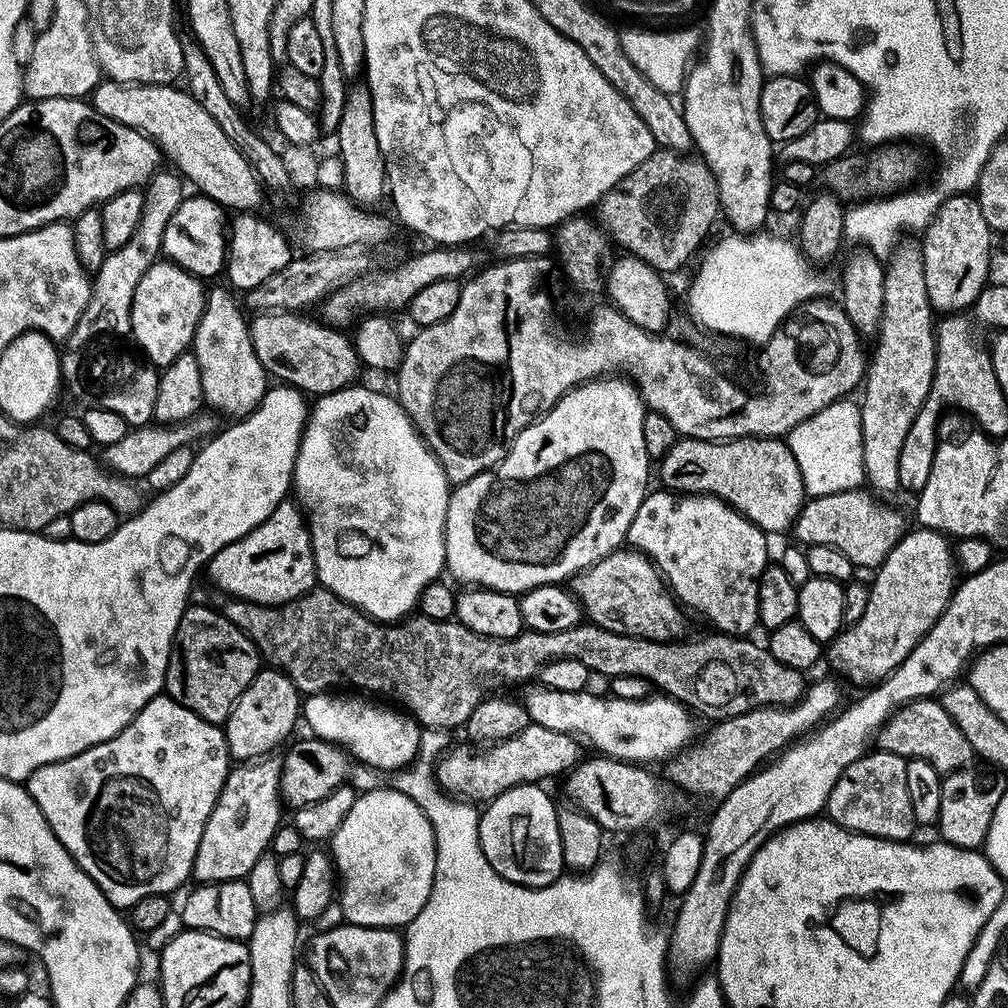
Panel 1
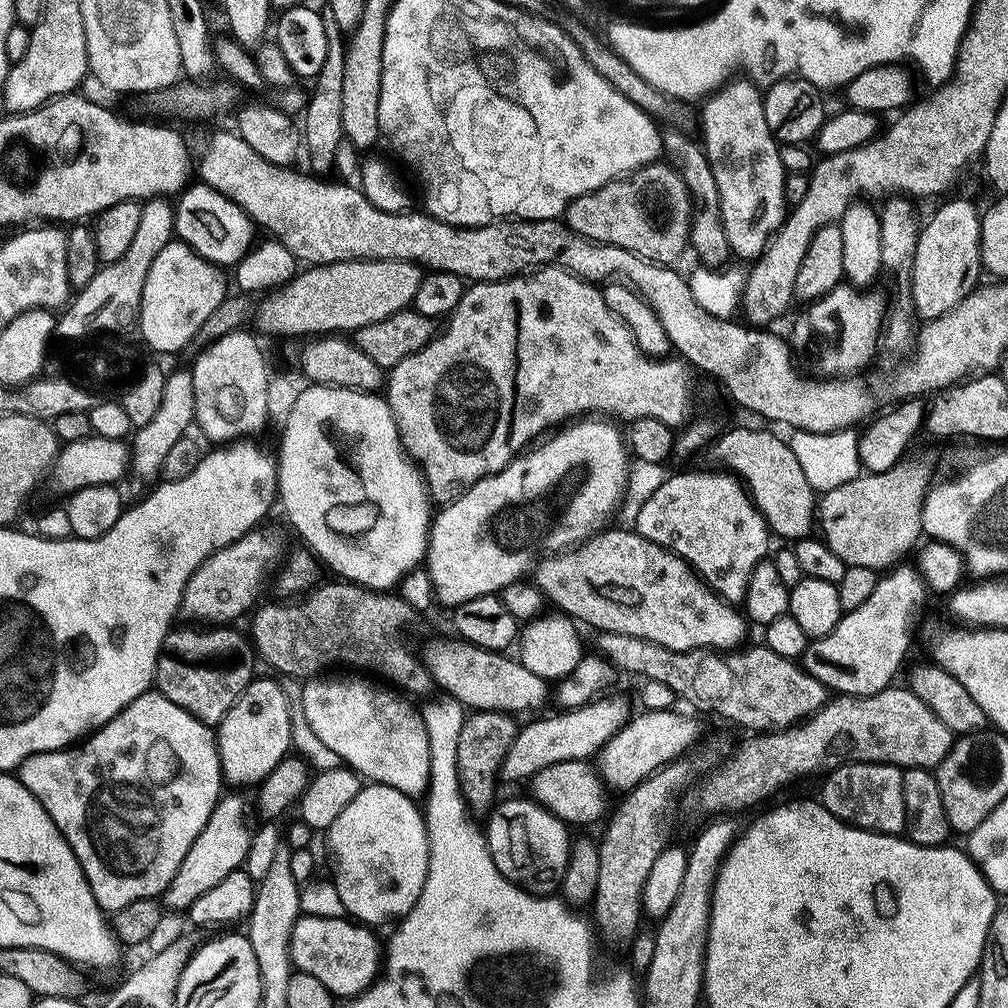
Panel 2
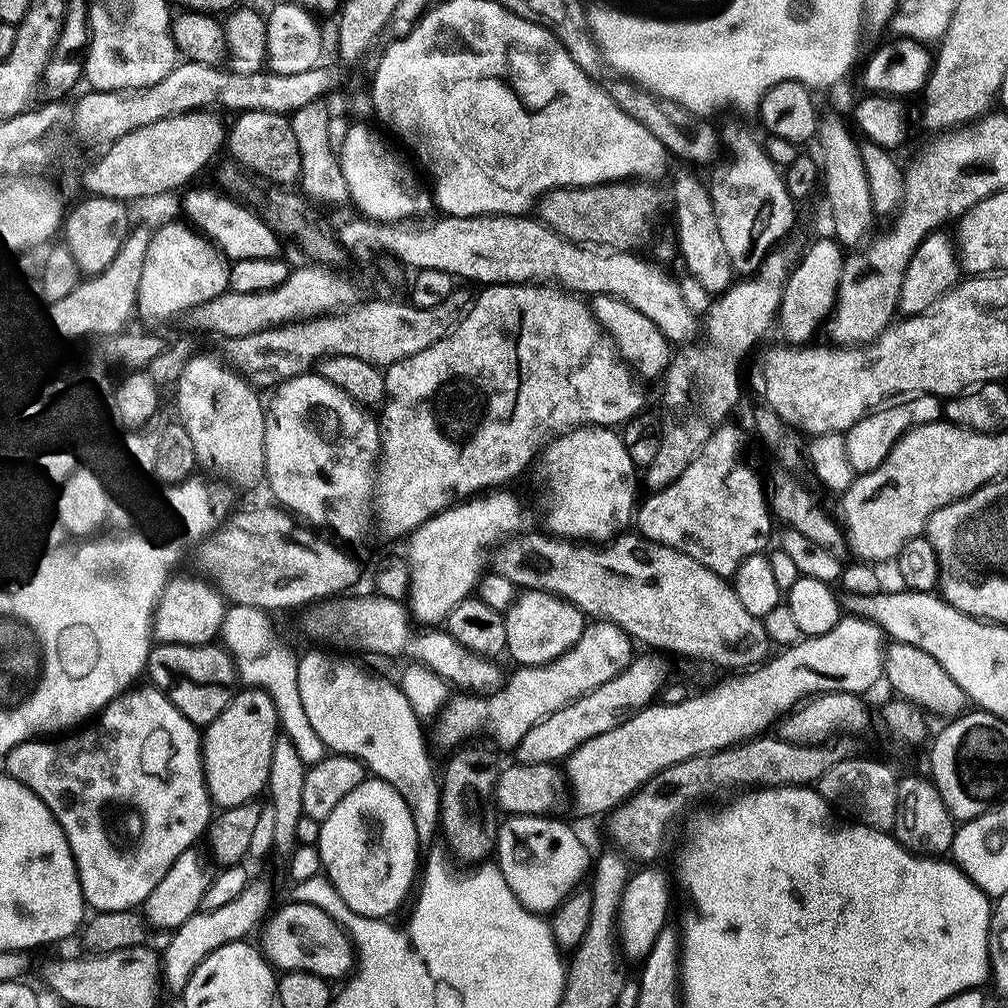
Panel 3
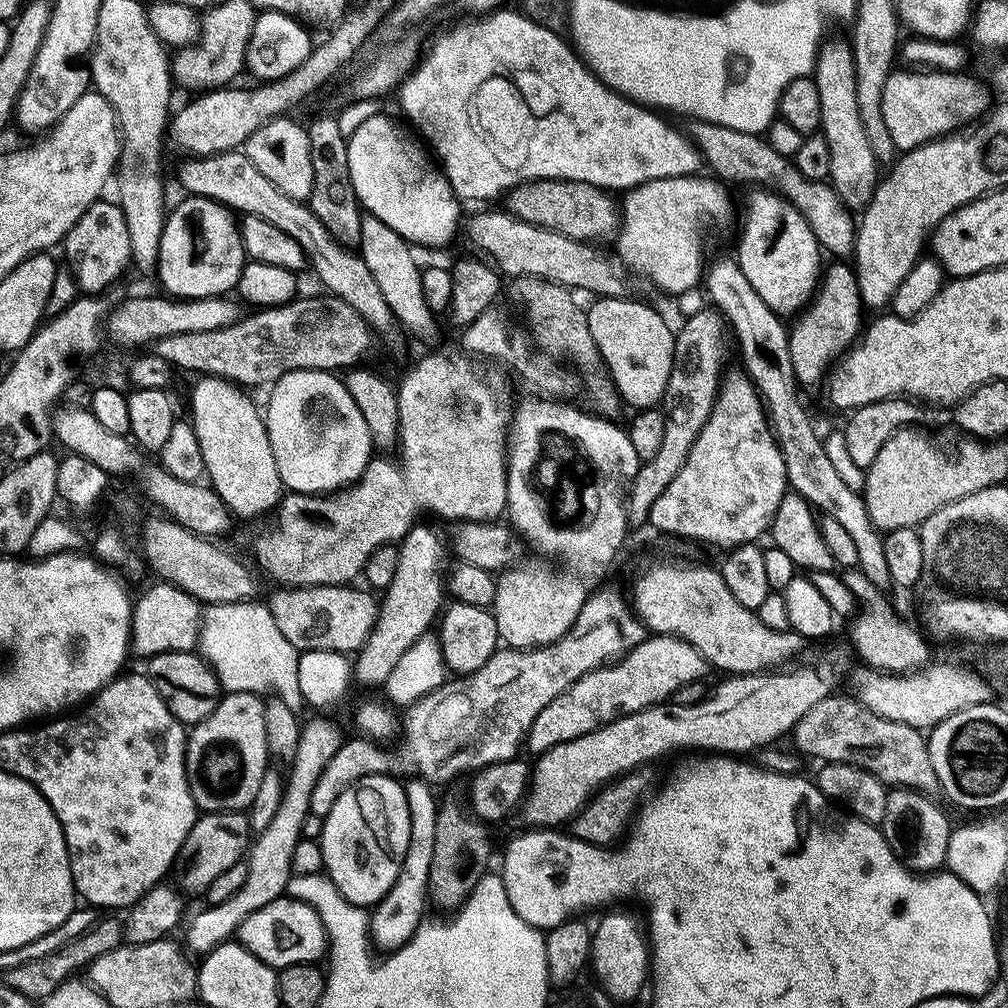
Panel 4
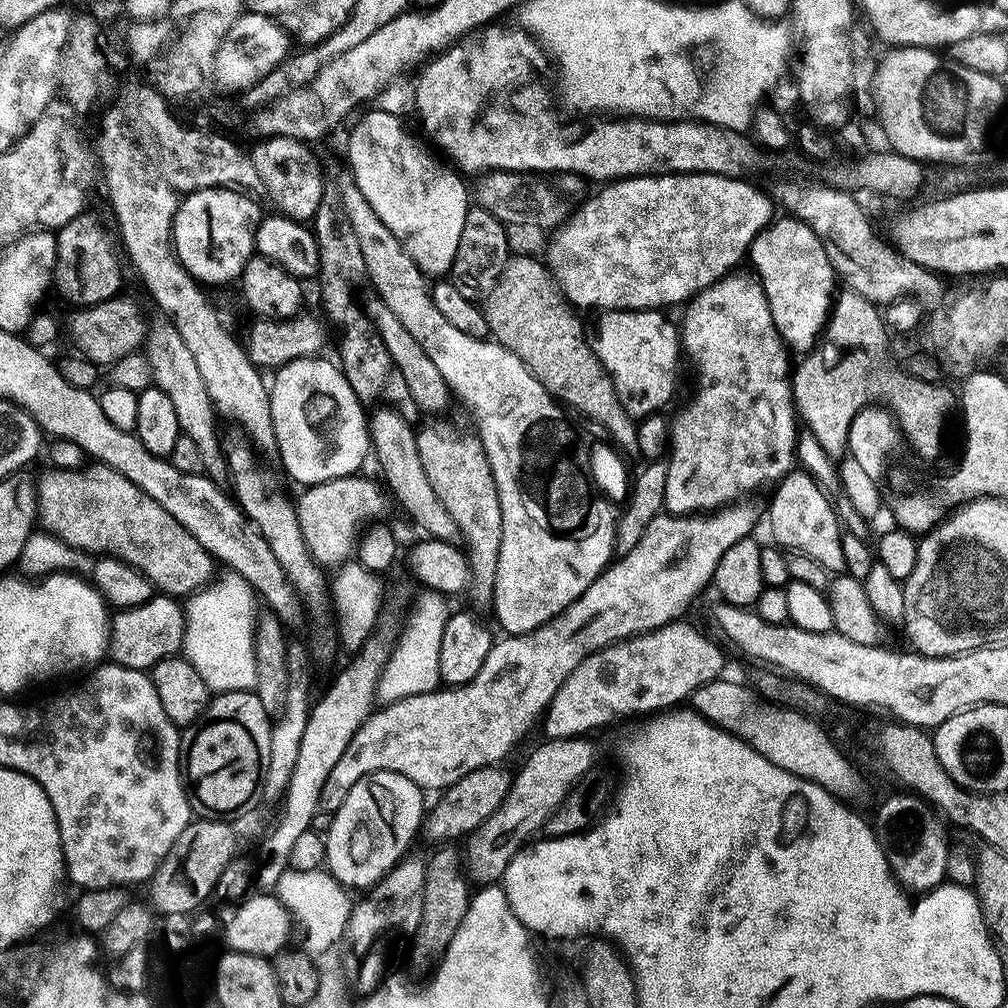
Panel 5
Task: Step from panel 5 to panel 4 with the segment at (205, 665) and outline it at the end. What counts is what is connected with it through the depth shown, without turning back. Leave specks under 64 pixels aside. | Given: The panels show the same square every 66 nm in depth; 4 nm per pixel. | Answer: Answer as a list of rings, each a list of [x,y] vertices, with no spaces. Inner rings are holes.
[[[258,600],[211,605],[201,624],[198,650],[215,669],[225,693],[265,694],[270,690],[297,716],[306,710],[307,702],[300,690],[299,662],[302,654],[283,637],[269,605],[262,605]]]

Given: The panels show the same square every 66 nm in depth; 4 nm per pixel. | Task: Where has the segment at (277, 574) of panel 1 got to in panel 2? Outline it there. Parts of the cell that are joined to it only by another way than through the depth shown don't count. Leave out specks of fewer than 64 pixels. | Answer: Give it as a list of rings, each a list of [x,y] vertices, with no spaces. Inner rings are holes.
[[[267,528],[249,532],[238,543],[216,552],[197,570],[184,591],[183,619],[204,626],[228,626],[243,612],[251,613],[261,603],[268,572],[275,573],[285,561],[284,550],[288,546],[282,533]]]

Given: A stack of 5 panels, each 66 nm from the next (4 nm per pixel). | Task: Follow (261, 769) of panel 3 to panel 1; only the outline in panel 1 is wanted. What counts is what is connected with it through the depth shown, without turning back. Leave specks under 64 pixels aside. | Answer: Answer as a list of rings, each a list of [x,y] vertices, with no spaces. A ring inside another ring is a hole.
[[[264,670],[242,694],[226,725],[228,752],[236,762],[255,762],[273,755],[272,752],[302,720],[302,695],[291,678],[277,670]]]

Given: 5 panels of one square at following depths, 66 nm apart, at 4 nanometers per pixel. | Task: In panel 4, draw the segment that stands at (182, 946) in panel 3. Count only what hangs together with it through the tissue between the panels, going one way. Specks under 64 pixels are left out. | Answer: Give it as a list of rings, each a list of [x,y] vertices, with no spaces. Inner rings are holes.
[[[312,720],[303,725],[300,733],[300,745],[298,754],[291,763],[292,778],[287,779],[284,800],[281,802],[281,809],[274,817],[274,822],[266,831],[259,833],[255,842],[251,845],[246,856],[248,865],[248,878],[246,886],[230,898],[230,902],[213,904],[205,907],[205,912],[200,912],[187,925],[188,944],[186,948],[189,953],[200,958],[207,957],[208,953],[221,948],[223,944],[229,943],[239,933],[240,928],[250,918],[250,914],[258,914],[270,902],[278,902],[285,899],[288,887],[293,878],[294,854],[302,841],[302,822],[306,822],[309,812],[312,810],[312,795],[314,786],[318,786],[318,778],[330,766],[334,754],[346,742],[346,736],[340,733],[336,724],[328,720]]]

